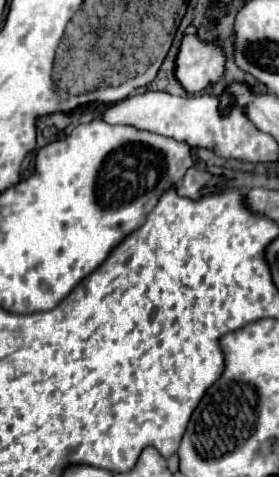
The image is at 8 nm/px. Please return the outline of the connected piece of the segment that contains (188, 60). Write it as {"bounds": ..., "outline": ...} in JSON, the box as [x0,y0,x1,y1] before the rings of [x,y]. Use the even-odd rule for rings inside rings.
{"bounds":[174,25,226,95],"outline":[[[190,25],[184,31],[176,63],[174,77],[186,93],[196,95],[208,87],[216,87],[226,75],[226,53],[216,41],[206,41],[198,35],[198,29]]]}

